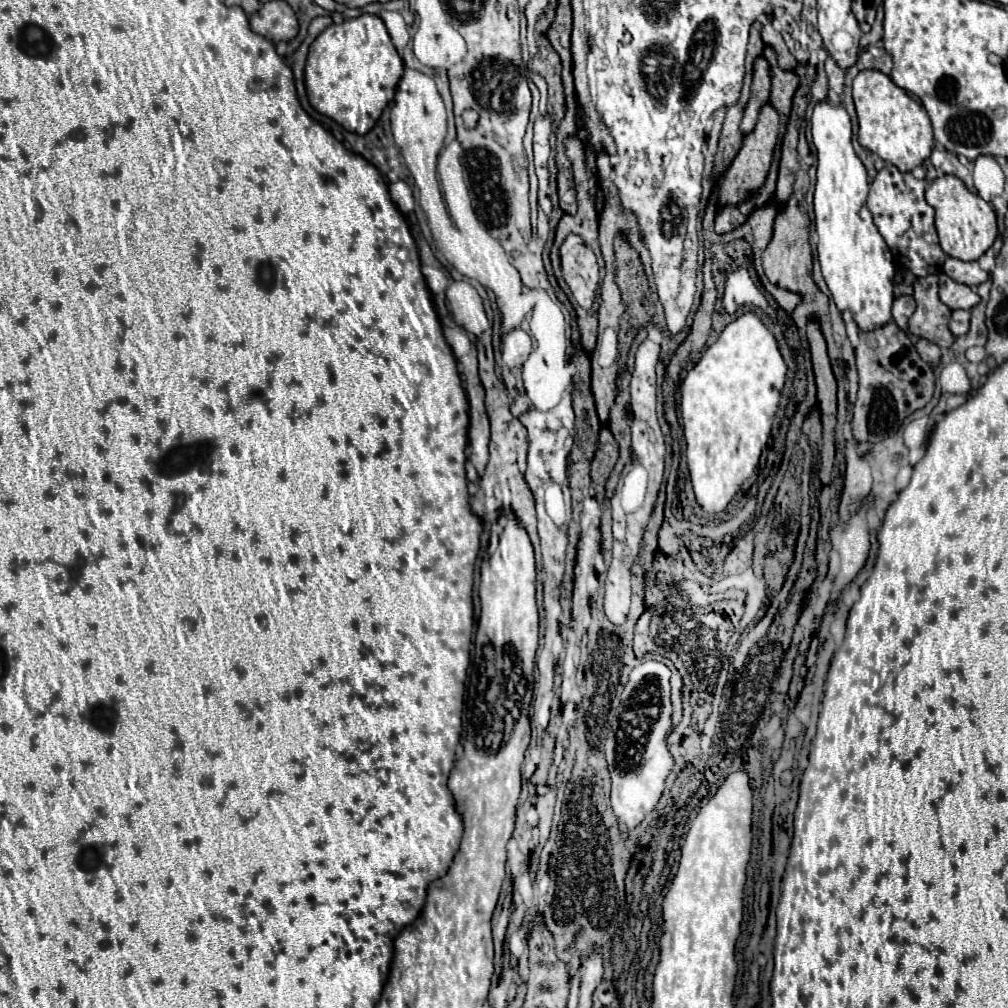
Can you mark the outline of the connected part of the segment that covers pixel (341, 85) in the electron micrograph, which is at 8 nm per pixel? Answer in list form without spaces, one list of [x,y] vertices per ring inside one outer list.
[[[364,13],[340,25],[326,27],[310,45],[306,61],[306,91],[310,105],[340,123],[346,131],[366,135],[394,99],[404,61],[390,41],[388,29],[378,15]]]

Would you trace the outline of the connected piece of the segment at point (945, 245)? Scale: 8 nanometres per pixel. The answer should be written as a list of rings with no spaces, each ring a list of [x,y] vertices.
[[[948,175],[932,181],[926,187],[926,201],[936,211],[936,231],[940,237],[940,247],[944,249],[946,255],[962,261],[976,261],[994,243],[998,235],[998,227],[996,227],[996,215],[992,205],[986,203],[976,193],[968,191],[958,177]]]

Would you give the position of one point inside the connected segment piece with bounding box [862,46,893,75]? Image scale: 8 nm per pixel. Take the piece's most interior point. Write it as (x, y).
(883, 62)

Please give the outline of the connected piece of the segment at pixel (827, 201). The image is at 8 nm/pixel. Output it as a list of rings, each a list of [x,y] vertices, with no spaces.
[[[824,97],[818,101],[812,113],[812,139],[818,149],[818,171],[816,171],[816,191],[814,191],[814,215],[816,215],[816,233],[820,237],[818,241],[818,259],[822,267],[822,275],[828,283],[828,289],[836,301],[838,311],[850,309],[854,315],[854,321],[858,323],[860,331],[876,329],[880,325],[886,325],[892,315],[892,275],[894,275],[894,257],[878,233],[872,213],[866,207],[868,197],[868,173],[858,155],[852,147],[852,121],[844,105],[834,105],[830,97]]]

